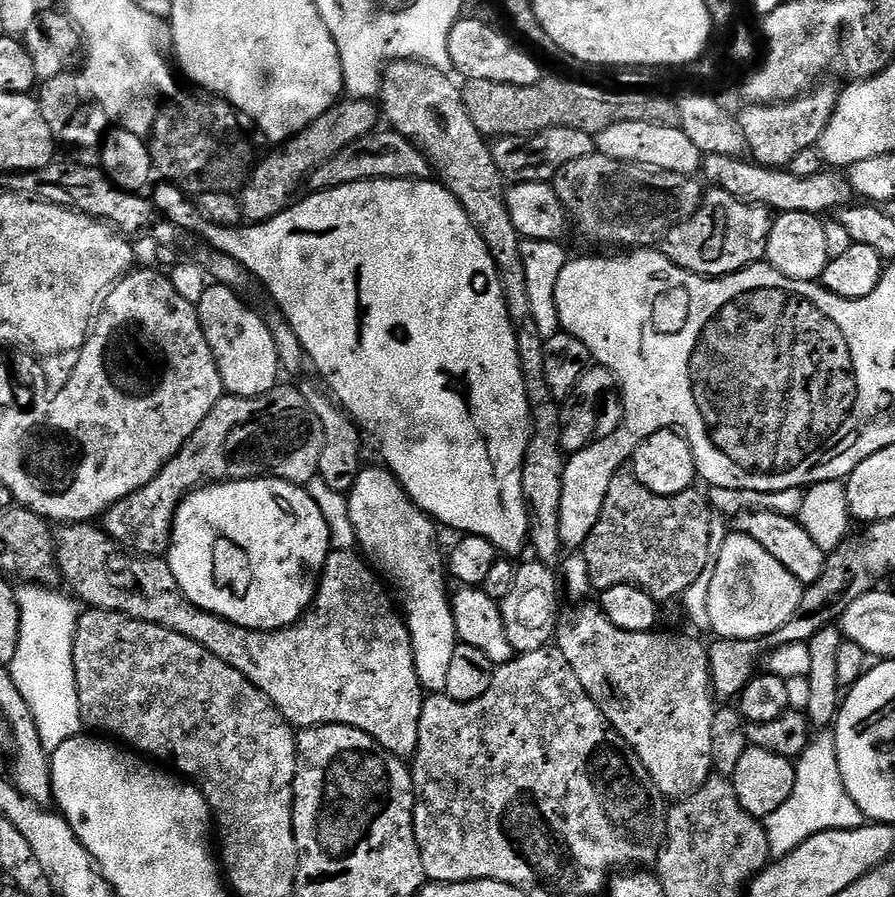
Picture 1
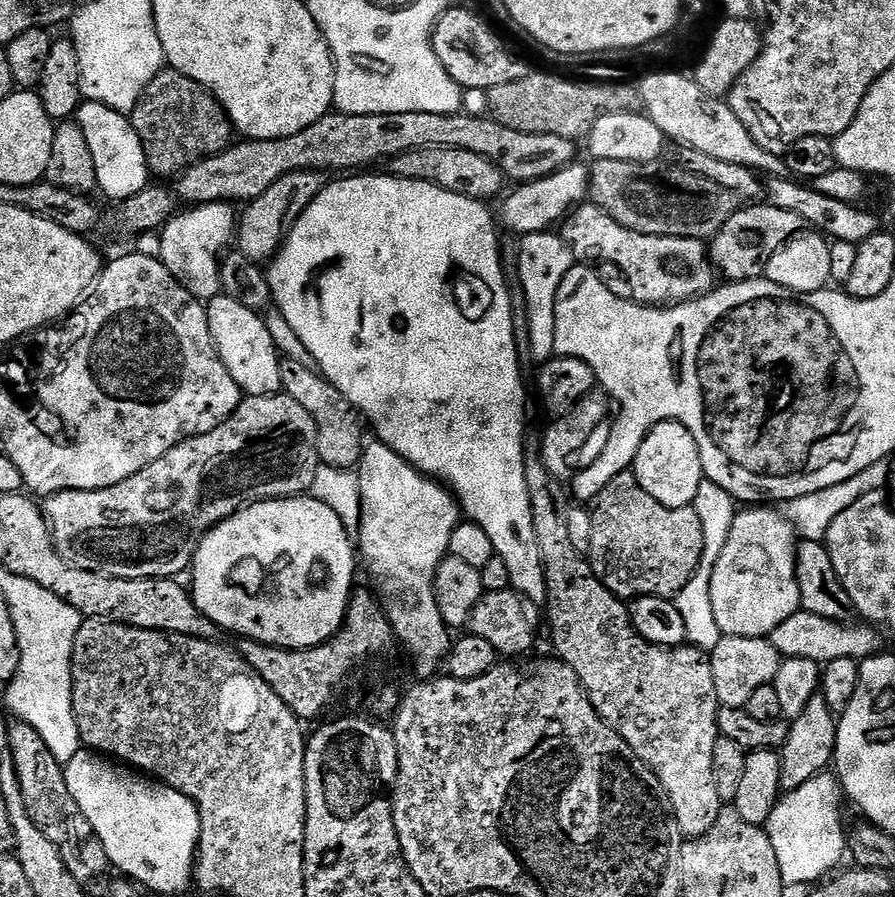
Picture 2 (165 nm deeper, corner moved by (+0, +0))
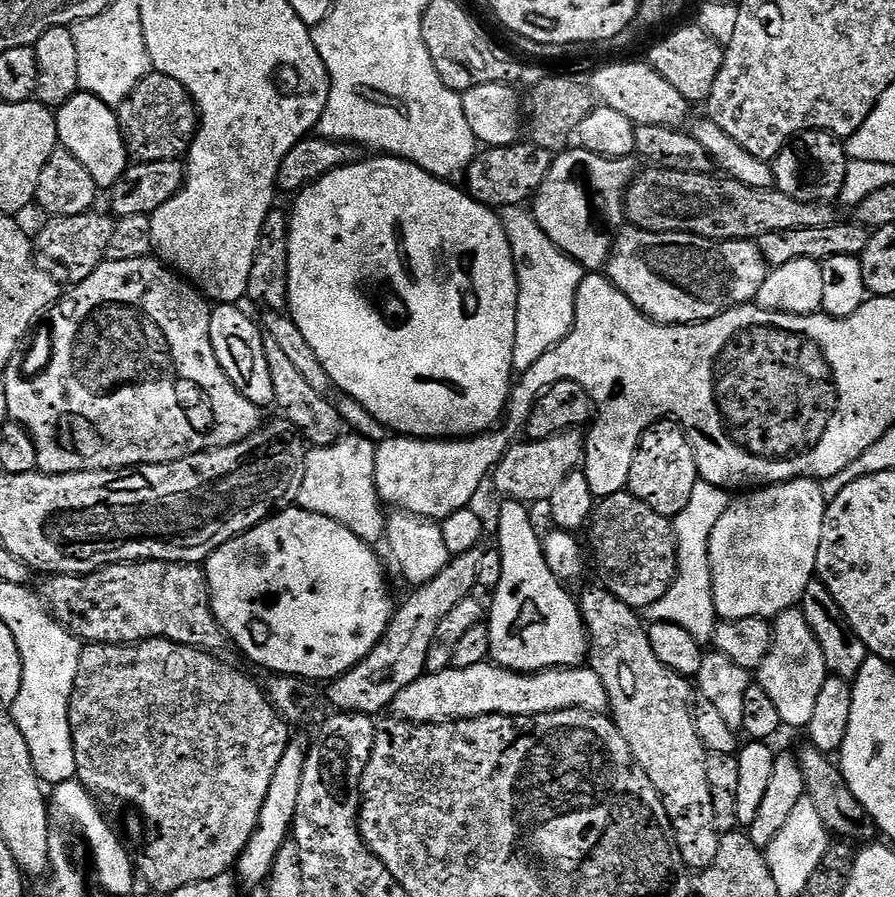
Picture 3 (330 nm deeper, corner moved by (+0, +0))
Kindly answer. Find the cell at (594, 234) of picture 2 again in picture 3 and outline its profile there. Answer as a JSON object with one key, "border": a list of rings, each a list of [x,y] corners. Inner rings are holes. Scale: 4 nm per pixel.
{"border":[[[631,226],[615,233],[606,265],[606,275],[614,287],[658,324],[702,324],[740,304],[751,304],[769,271],[759,247],[751,240],[711,240],[689,232],[647,232]]]}

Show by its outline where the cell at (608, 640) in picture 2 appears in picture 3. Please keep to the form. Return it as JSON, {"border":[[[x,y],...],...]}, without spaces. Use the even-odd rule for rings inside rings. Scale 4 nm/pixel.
{"border":[[[596,586],[593,592],[586,593],[584,597],[581,595],[578,603],[580,617],[588,632],[586,660],[594,674],[602,680],[602,686],[608,695],[607,711],[610,719],[622,738],[626,738],[632,757],[662,798],[684,863],[692,870],[708,868],[710,862],[714,862],[714,854],[718,854],[721,833],[714,826],[714,802],[710,798],[710,782],[706,782],[706,762],[710,753],[698,738],[698,730],[694,730],[692,705],[690,695],[688,696],[689,681],[658,662],[654,650],[650,650],[645,625],[640,625],[640,620],[636,617],[639,616],[637,609],[616,600],[602,586]]]}

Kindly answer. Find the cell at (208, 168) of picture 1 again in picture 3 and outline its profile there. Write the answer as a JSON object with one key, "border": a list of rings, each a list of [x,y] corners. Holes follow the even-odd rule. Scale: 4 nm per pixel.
{"border":[[[155,70],[149,71],[120,103],[118,115],[129,157],[140,162],[181,159],[196,137],[198,113],[192,95],[174,78]]]}

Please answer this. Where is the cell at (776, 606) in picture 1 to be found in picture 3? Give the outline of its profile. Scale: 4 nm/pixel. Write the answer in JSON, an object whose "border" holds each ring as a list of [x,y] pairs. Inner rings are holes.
{"border":[[[787,480],[785,484],[760,486],[737,496],[740,497],[737,500],[735,497],[729,503],[726,514],[722,514],[722,518],[718,518],[718,526],[714,526],[714,530],[710,534],[708,561],[712,571],[712,597],[716,607],[716,615],[720,620],[741,620],[742,618],[768,620],[780,616],[788,608],[797,607],[800,599],[804,597],[806,586],[810,586],[810,582],[816,576],[816,559],[818,558],[818,546],[822,542],[822,522],[824,521],[826,501],[821,485],[815,480]]]}

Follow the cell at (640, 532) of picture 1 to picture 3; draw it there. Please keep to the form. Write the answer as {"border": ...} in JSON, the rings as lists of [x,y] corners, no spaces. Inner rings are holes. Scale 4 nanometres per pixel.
{"border":[[[625,490],[618,494],[610,494],[603,497],[592,509],[592,519],[586,525],[586,533],[588,532],[588,544],[592,547],[592,556],[590,552],[590,560],[596,563],[596,572],[600,575],[599,583],[610,593],[616,600],[626,602],[626,606],[637,610],[646,610],[650,606],[654,606],[654,602],[658,602],[670,590],[670,586],[676,580],[676,529],[673,521],[667,516],[658,514],[654,510],[650,510],[650,506],[646,506],[646,502],[642,502],[638,498],[634,498],[631,492]]]}

